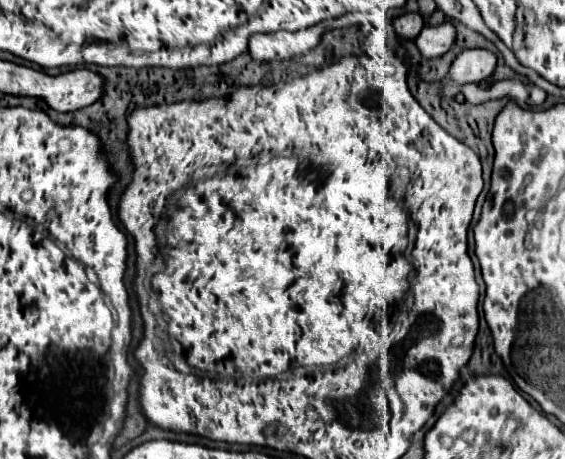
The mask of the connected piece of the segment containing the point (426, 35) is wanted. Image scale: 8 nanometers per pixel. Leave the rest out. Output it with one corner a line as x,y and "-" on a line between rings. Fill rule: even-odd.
443,23
437,27
431,27
431,25
423,27
423,31
415,39
415,45
425,59
437,59
451,49
453,41
455,41
453,25

